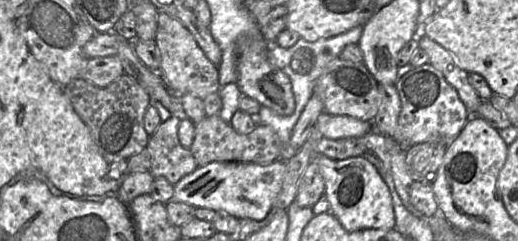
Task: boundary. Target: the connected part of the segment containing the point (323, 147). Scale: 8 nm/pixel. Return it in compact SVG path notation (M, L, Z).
M373 129L361 137L329 139L322 137L315 146L314 152L323 154L334 160L343 160L350 157L364 157L371 162L392 190L392 203L398 199L393 175L391 171L391 154L386 144L386 135Z

